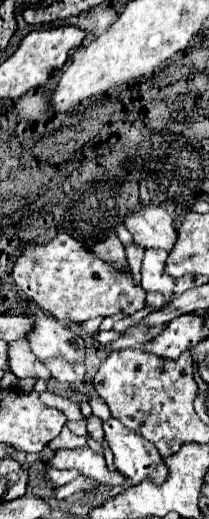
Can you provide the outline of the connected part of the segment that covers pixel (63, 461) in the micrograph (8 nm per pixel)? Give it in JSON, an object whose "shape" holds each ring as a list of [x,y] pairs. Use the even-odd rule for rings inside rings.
{"shape":[[[75,448],[75,450],[57,450],[51,458],[51,468],[75,468],[83,476],[91,476],[99,482],[99,486],[119,486],[119,472],[109,472],[105,466],[105,458],[95,454],[91,448]]]}

